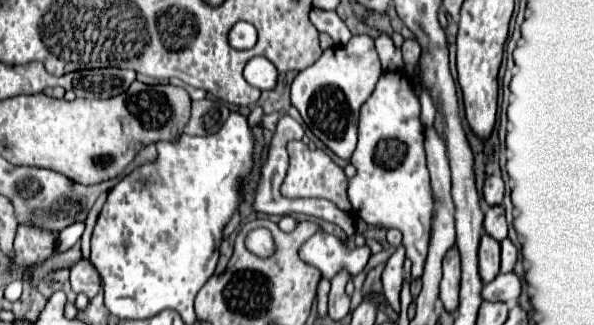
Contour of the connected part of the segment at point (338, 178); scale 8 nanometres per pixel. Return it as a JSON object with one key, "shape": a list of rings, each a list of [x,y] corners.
{"shape":[[[295,141],[295,147],[289,147],[289,159],[289,171],[281,185],[281,193],[285,197],[323,197],[333,201],[339,209],[351,211],[351,203],[347,199],[347,177],[323,149],[309,149],[303,141]]]}

